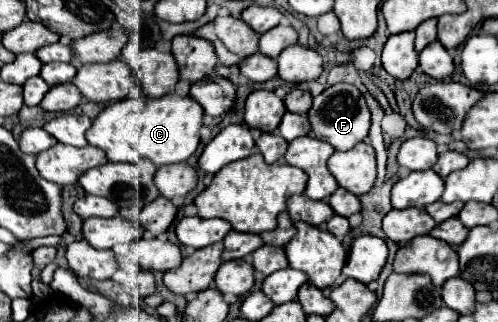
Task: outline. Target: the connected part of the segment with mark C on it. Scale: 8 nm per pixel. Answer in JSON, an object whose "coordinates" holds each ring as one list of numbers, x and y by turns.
{"coordinates":[[142,92,141,98,137,98,137,100,125,98,125,100,119,100,119,102,109,104,109,106,93,120,93,126,87,130,87,142,89,142,91,146,101,148,101,150,107,154,107,158,109,158,111,162,133,162,133,160,139,156,139,158,149,158,155,166,165,166,165,164,185,162,185,160,197,150,197,146,199,146,199,128,201,128,201,126,203,126,203,108,201,108,201,104,197,104,193,98,189,98,189,96,179,96,179,94,175,94,175,92,169,92,169,94,165,94,165,96,159,98,147,98]]}

